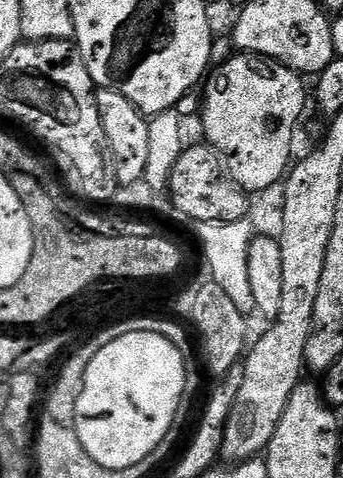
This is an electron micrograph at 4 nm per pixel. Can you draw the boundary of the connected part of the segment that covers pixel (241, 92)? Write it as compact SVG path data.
M237 52L234 55L234 58L227 59L217 71L214 69L204 79L205 103L200 103L199 119L201 118L201 130L205 133L204 141L217 151L230 180L246 194L252 195L260 189L280 183L290 169L291 159L294 157L293 133L305 110L307 86L305 90L301 83L304 82L302 75L281 62L248 52Z

